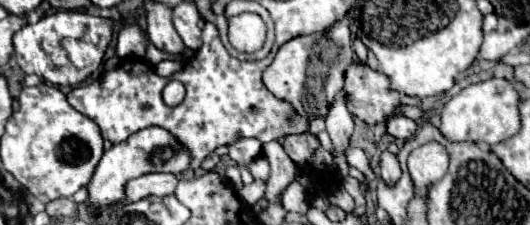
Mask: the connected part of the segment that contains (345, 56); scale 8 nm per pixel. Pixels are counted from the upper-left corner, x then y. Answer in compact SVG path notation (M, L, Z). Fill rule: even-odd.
M344 18L342 22L336 22L326 34L298 36L286 42L278 50L274 62L264 70L262 80L276 98L292 104L300 116L306 116L308 120L314 120L316 116L326 118L332 100L342 92L344 68L350 62L354 62L354 50L350 44L348 22Z

